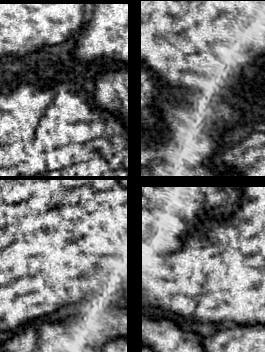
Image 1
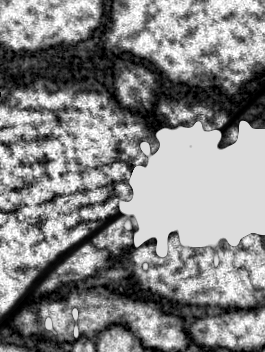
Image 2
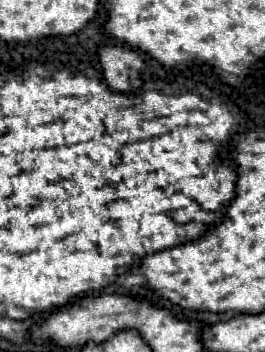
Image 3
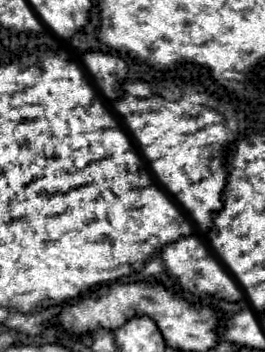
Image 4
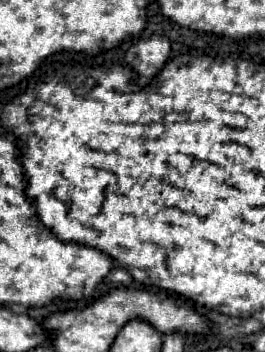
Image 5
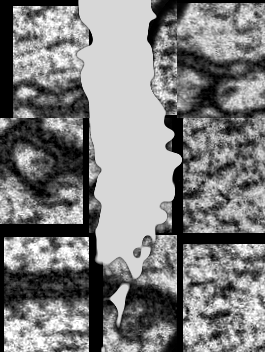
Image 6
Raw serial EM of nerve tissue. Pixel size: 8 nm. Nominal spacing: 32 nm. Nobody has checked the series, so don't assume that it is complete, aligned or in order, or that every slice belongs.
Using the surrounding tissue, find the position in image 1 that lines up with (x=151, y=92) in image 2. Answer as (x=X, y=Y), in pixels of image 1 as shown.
(x=145, y=88)

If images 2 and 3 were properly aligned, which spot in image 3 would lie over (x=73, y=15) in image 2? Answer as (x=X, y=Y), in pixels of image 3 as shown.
(x=65, y=7)

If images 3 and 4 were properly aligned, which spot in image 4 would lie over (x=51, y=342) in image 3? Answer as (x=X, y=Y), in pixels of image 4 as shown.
(x=60, y=335)

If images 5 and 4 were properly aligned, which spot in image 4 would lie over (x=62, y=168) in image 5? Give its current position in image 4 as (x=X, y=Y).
(x=188, y=178)

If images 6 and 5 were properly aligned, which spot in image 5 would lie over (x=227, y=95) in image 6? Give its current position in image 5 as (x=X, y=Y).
(x=23, y=334)

